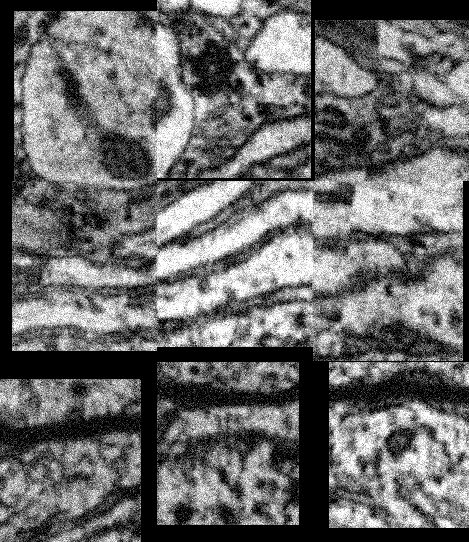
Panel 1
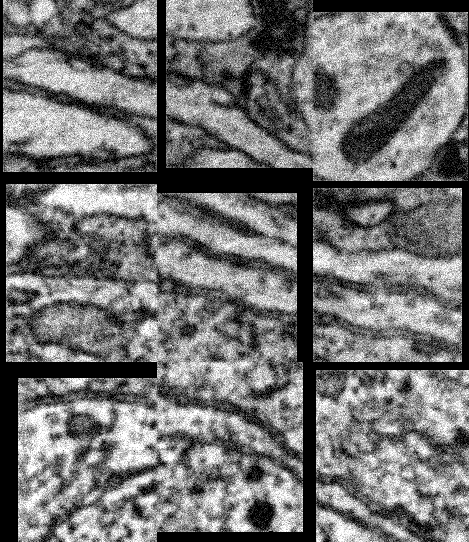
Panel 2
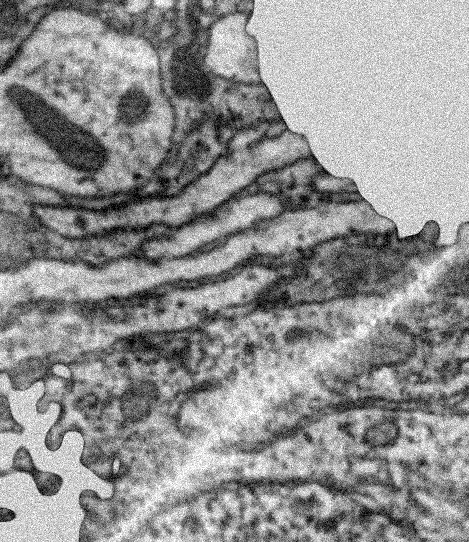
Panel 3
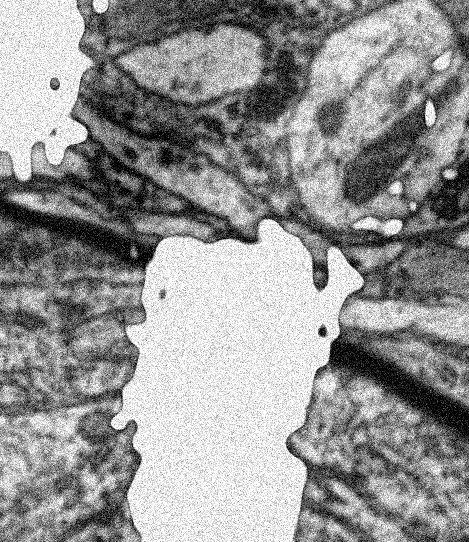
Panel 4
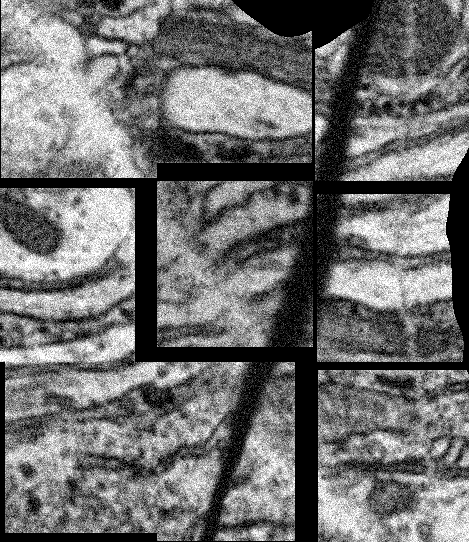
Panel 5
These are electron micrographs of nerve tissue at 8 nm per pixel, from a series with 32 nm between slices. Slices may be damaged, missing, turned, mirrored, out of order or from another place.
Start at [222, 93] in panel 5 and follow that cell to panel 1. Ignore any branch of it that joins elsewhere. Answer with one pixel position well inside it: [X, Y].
[306, 44]

